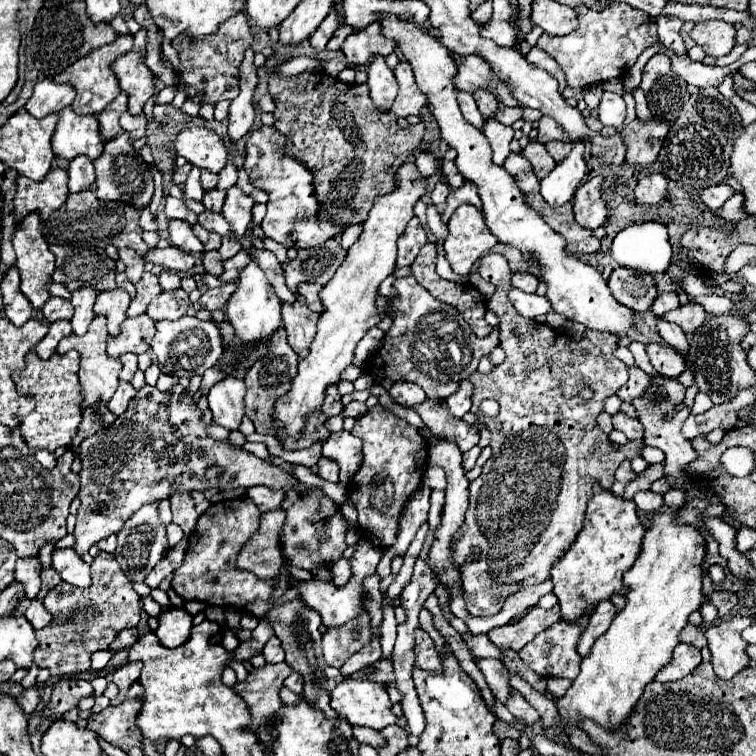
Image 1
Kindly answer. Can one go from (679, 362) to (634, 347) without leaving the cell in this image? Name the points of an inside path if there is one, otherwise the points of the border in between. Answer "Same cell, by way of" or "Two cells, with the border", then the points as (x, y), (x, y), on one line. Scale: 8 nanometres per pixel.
Two cells, with the border (646, 343), (646, 350), (647, 355), (649, 355), (649, 361), (651, 361), (651, 365), (653, 365), (653, 367), (661, 374), (661, 376)

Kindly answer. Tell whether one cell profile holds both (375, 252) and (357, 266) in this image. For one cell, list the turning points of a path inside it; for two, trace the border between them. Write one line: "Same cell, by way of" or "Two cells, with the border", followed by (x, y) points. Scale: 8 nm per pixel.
Same cell, by way of (366, 258)

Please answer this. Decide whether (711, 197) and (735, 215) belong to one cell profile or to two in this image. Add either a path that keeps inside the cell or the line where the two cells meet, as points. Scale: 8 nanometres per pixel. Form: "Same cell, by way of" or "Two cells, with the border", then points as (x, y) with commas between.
Two cells, with the border (714, 212), (717, 212), (736, 193)

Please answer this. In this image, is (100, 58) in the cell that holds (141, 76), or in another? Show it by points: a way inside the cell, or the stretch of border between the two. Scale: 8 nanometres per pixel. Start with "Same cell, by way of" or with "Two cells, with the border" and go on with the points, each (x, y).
Two cells, with the border (122, 92), (122, 89), (119, 87), (119, 80), (115, 77), (111, 65), (119, 57), (132, 51), (134, 47)

